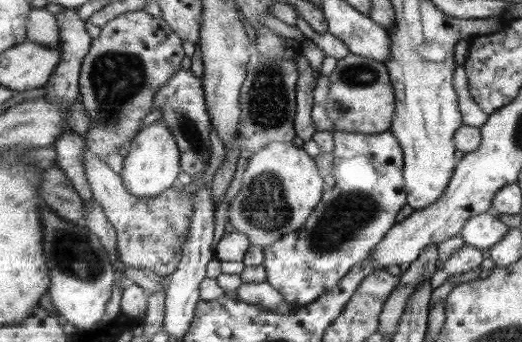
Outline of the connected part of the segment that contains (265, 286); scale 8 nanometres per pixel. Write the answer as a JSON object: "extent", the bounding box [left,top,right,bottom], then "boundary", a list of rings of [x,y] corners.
{"extent":[236,281,295,314],"boundary":[[[267,281],[250,282],[249,284],[243,282],[236,291],[241,301],[273,310],[275,314],[289,314],[295,309],[285,300],[283,294]]]}

